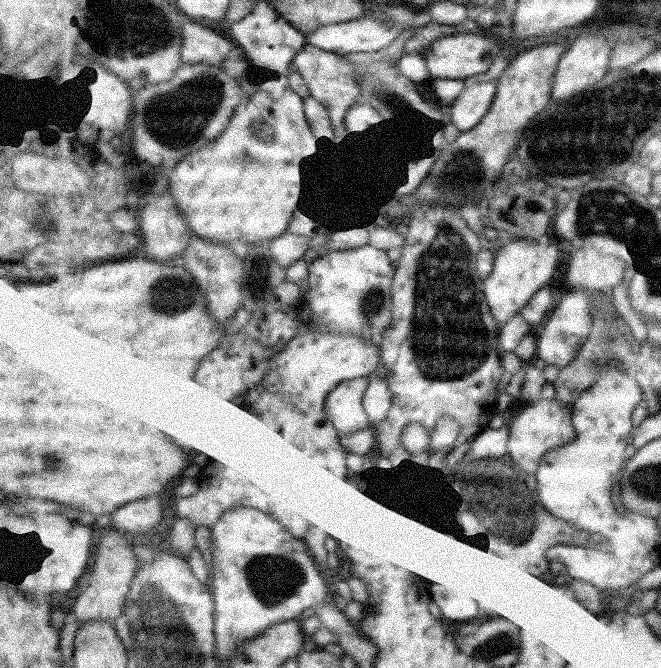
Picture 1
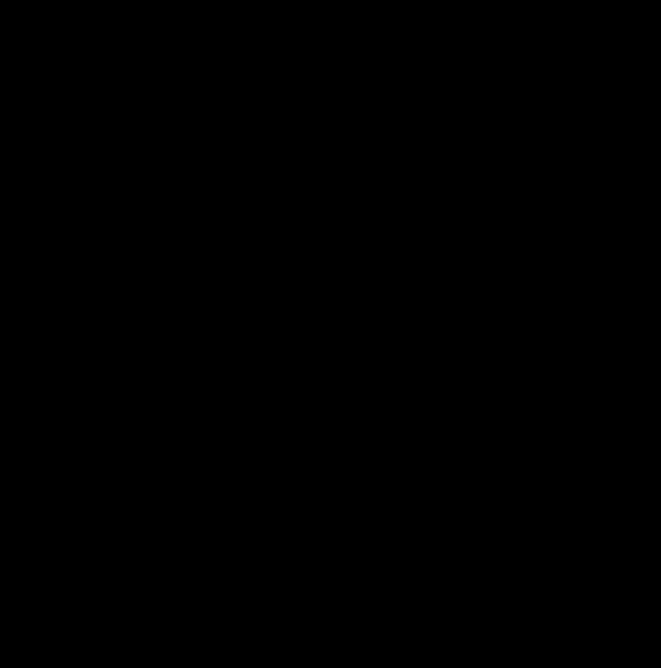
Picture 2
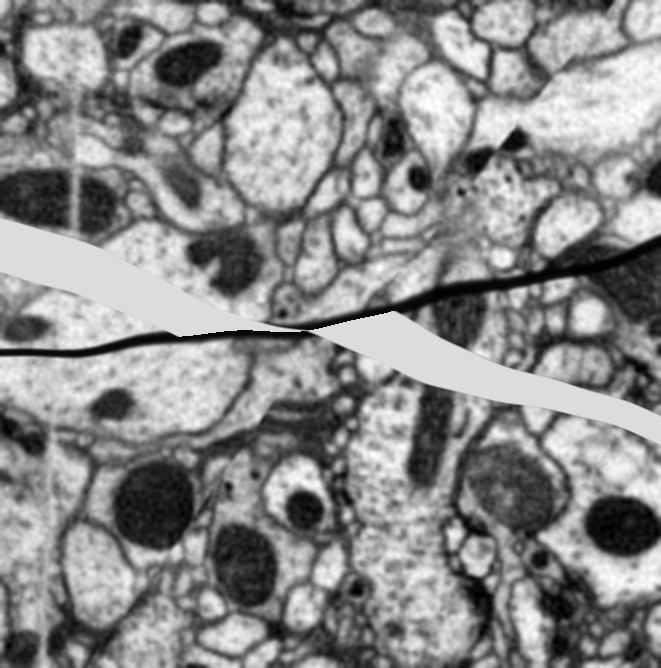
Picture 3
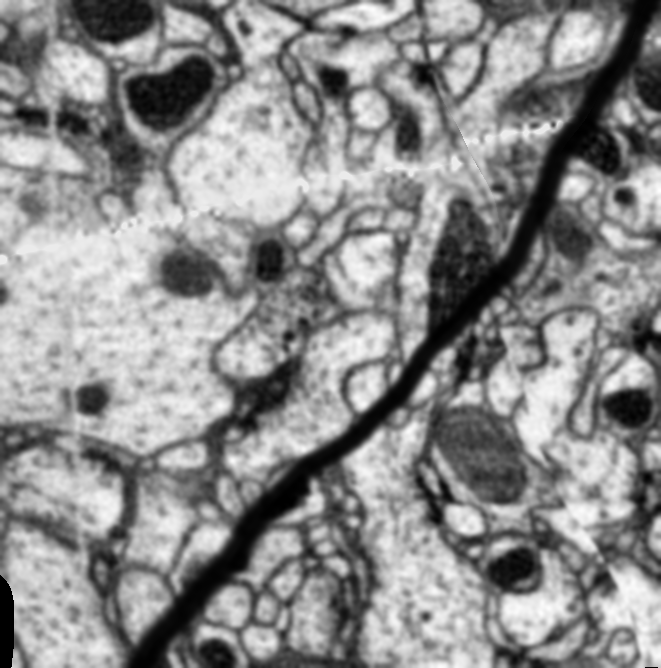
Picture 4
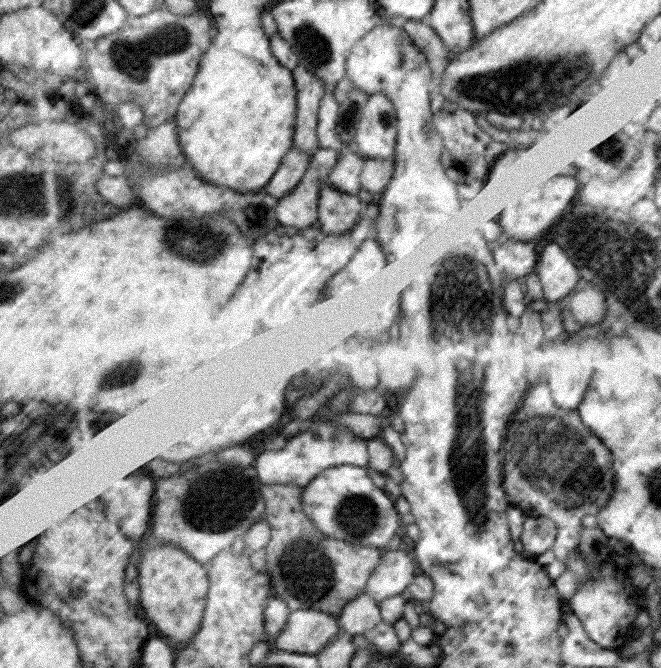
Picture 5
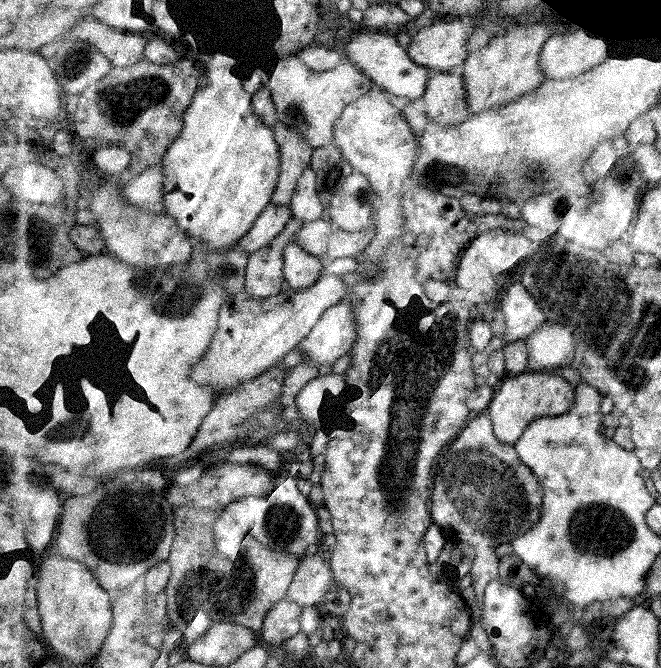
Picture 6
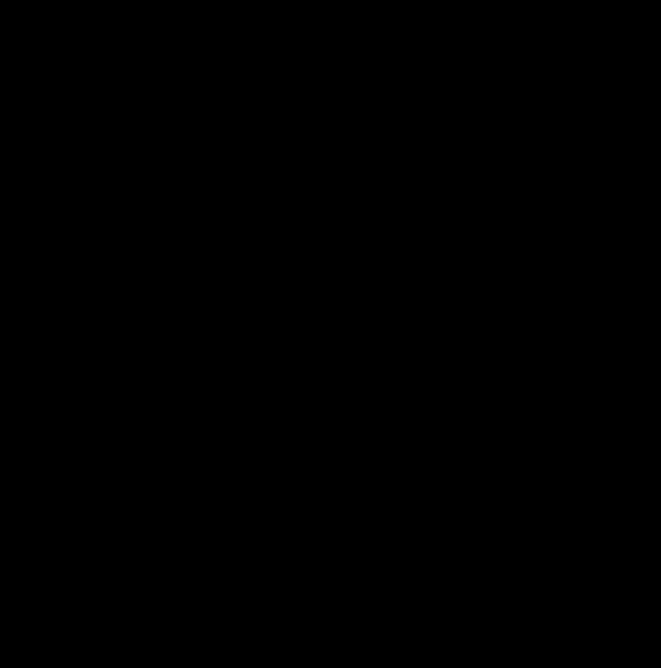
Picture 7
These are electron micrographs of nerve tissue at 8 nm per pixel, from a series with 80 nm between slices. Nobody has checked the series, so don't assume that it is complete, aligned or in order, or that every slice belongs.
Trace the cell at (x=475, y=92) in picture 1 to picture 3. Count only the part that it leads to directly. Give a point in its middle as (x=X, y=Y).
(x=513, y=74)

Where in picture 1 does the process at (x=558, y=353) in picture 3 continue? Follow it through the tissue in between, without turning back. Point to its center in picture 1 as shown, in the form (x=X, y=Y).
(x=545, y=423)

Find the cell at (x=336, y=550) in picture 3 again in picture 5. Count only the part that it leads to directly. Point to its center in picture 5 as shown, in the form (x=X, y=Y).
(x=394, y=577)

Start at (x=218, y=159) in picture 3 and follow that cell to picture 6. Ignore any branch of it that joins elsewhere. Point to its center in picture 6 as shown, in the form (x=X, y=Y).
(x=147, y=191)

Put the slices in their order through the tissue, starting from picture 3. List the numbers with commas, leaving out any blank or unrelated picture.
3, 6, 5, 4, 1

